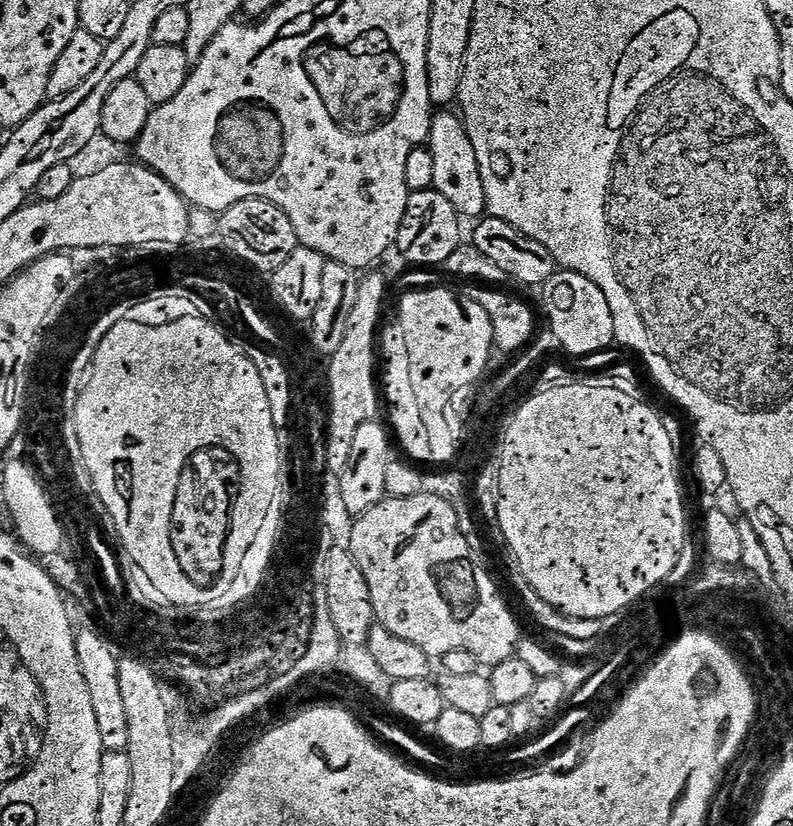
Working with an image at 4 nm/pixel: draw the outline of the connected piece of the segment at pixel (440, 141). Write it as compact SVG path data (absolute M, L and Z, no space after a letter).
M440 110L433 115L432 133L426 144L434 158L434 182L432 187L442 198L450 201L450 206L461 218L480 218L487 213L486 186L482 186L482 170L478 166L478 154L474 154L474 142L466 130L463 119L455 111Z

